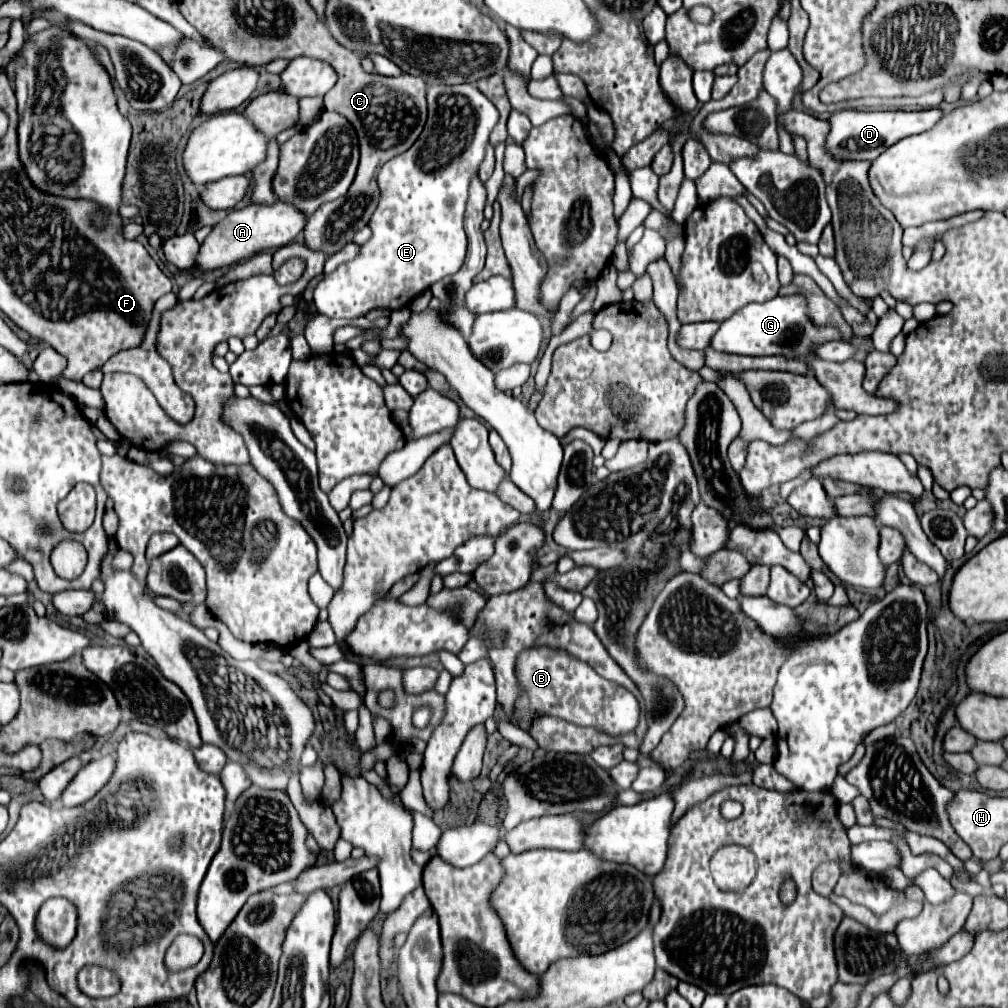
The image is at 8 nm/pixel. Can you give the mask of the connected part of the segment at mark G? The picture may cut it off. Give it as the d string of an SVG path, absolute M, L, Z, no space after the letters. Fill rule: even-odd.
M776 296L768 302L752 302L744 308L736 310L728 320L724 320L718 332L712 336L710 346L718 352L730 354L746 354L746 356L774 356L786 354L788 358L802 360L812 352L814 344L822 344L828 340L842 340L836 328L824 326L818 328L806 316L806 304L802 296Z

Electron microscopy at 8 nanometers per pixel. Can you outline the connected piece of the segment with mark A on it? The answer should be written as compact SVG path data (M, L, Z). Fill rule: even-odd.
M276 200L272 206L248 204L240 210L232 210L224 220L220 220L214 226L208 238L200 244L196 260L188 270L176 270L172 264L168 266L168 270L176 274L176 272L210 272L210 270L230 268L232 264L238 264L258 252L290 244L304 230L304 224L306 224L304 214L296 212L296 208L288 204L282 204L280 200Z

